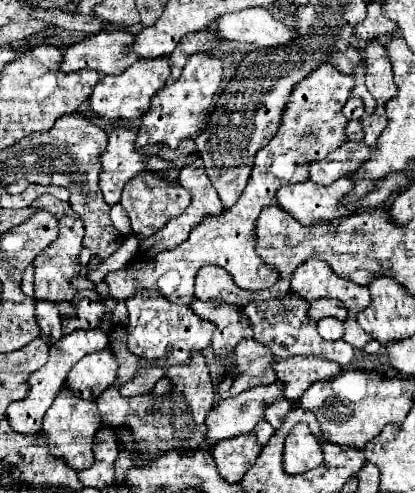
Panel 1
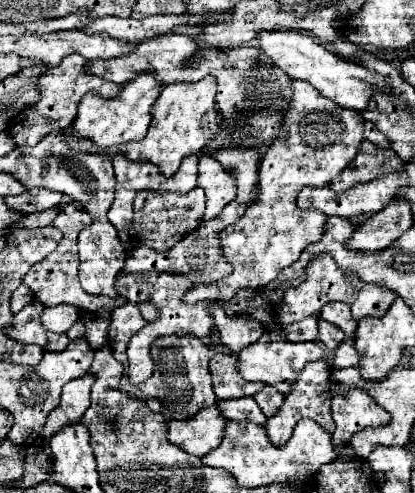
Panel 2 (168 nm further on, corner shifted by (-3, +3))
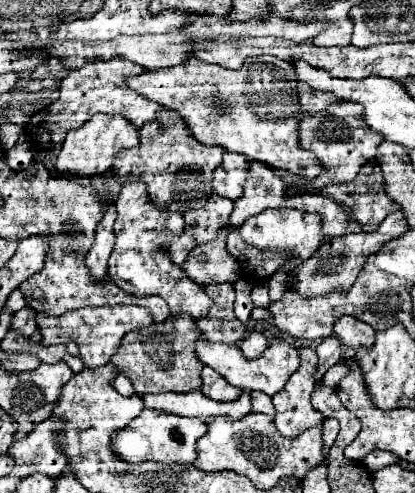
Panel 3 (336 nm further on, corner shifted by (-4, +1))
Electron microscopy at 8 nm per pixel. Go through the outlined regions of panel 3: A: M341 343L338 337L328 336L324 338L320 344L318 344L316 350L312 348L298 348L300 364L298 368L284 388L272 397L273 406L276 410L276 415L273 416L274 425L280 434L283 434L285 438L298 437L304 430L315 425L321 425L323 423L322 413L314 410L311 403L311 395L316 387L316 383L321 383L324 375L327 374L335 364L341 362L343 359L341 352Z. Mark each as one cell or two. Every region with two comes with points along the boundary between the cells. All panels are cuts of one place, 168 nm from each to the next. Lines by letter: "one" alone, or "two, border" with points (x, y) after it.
A: two, border (315, 350), (316, 364), (312, 377), (316, 382)

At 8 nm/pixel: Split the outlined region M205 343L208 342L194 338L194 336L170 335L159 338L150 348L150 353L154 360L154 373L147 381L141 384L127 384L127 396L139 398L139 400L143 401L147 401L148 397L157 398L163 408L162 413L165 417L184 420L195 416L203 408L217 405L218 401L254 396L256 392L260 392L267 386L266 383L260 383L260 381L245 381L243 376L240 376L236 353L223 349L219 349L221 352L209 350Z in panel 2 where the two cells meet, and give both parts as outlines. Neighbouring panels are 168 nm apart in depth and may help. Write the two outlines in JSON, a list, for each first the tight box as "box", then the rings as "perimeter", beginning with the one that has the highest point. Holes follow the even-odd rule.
[{"box":[127,335,217,419],"perimeter":[[[170,335],[159,338],[150,348],[154,373],[141,384],[127,384],[127,396],[143,401],[147,401],[148,397],[157,398],[163,415],[168,419],[189,419],[203,408],[217,405],[209,370],[213,350],[209,350],[205,343],[208,342],[194,336]]]},{"box":[209,349,267,401],"perimeter":[[[219,349],[213,351],[209,362],[209,370],[212,377],[213,392],[217,401],[228,401],[247,396],[254,396],[267,386],[260,381],[245,381],[238,370],[236,353]]]}]

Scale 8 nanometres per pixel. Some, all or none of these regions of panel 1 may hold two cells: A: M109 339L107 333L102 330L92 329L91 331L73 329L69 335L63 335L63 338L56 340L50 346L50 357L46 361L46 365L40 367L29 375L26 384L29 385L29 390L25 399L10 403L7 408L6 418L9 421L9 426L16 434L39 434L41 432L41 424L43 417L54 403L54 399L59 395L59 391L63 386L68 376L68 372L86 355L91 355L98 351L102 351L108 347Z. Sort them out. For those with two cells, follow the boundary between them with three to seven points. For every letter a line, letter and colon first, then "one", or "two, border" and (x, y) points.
A: one

